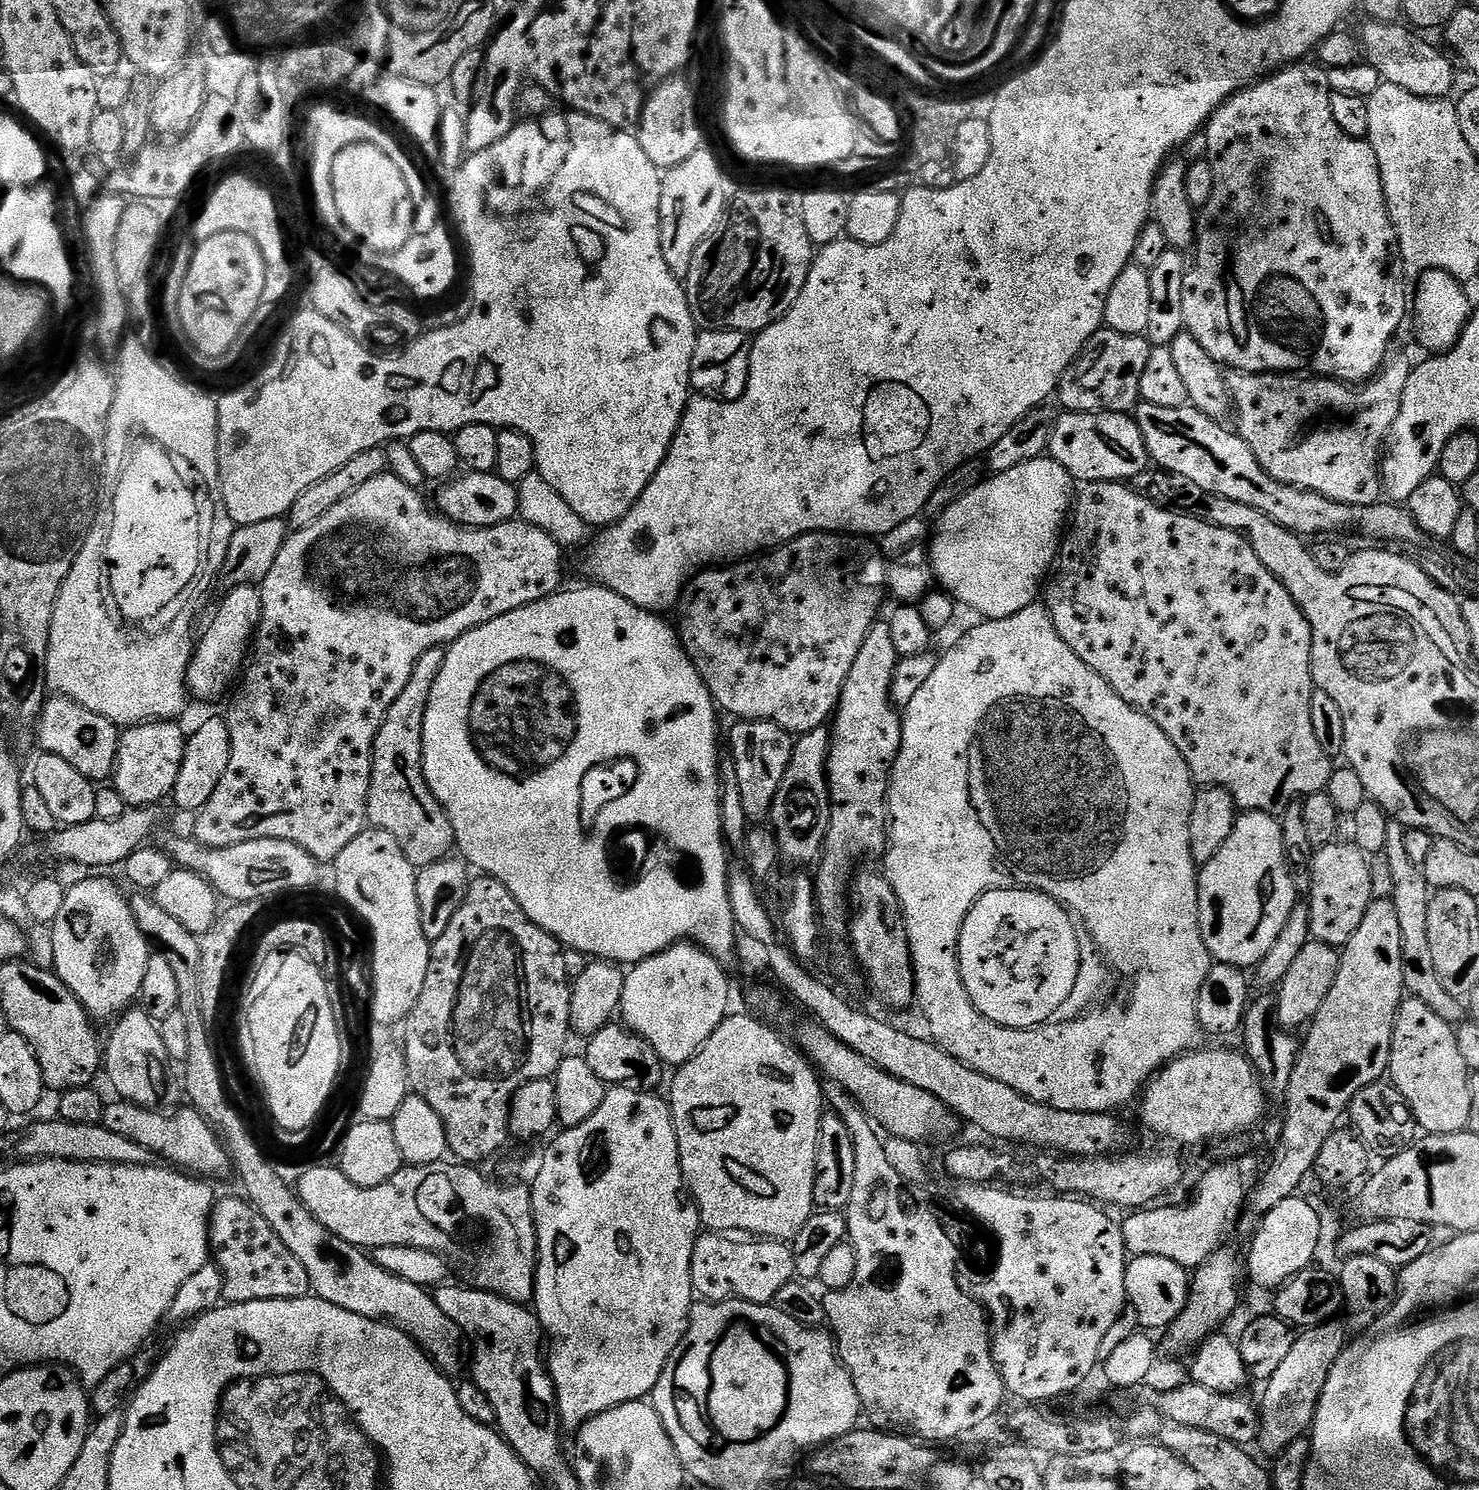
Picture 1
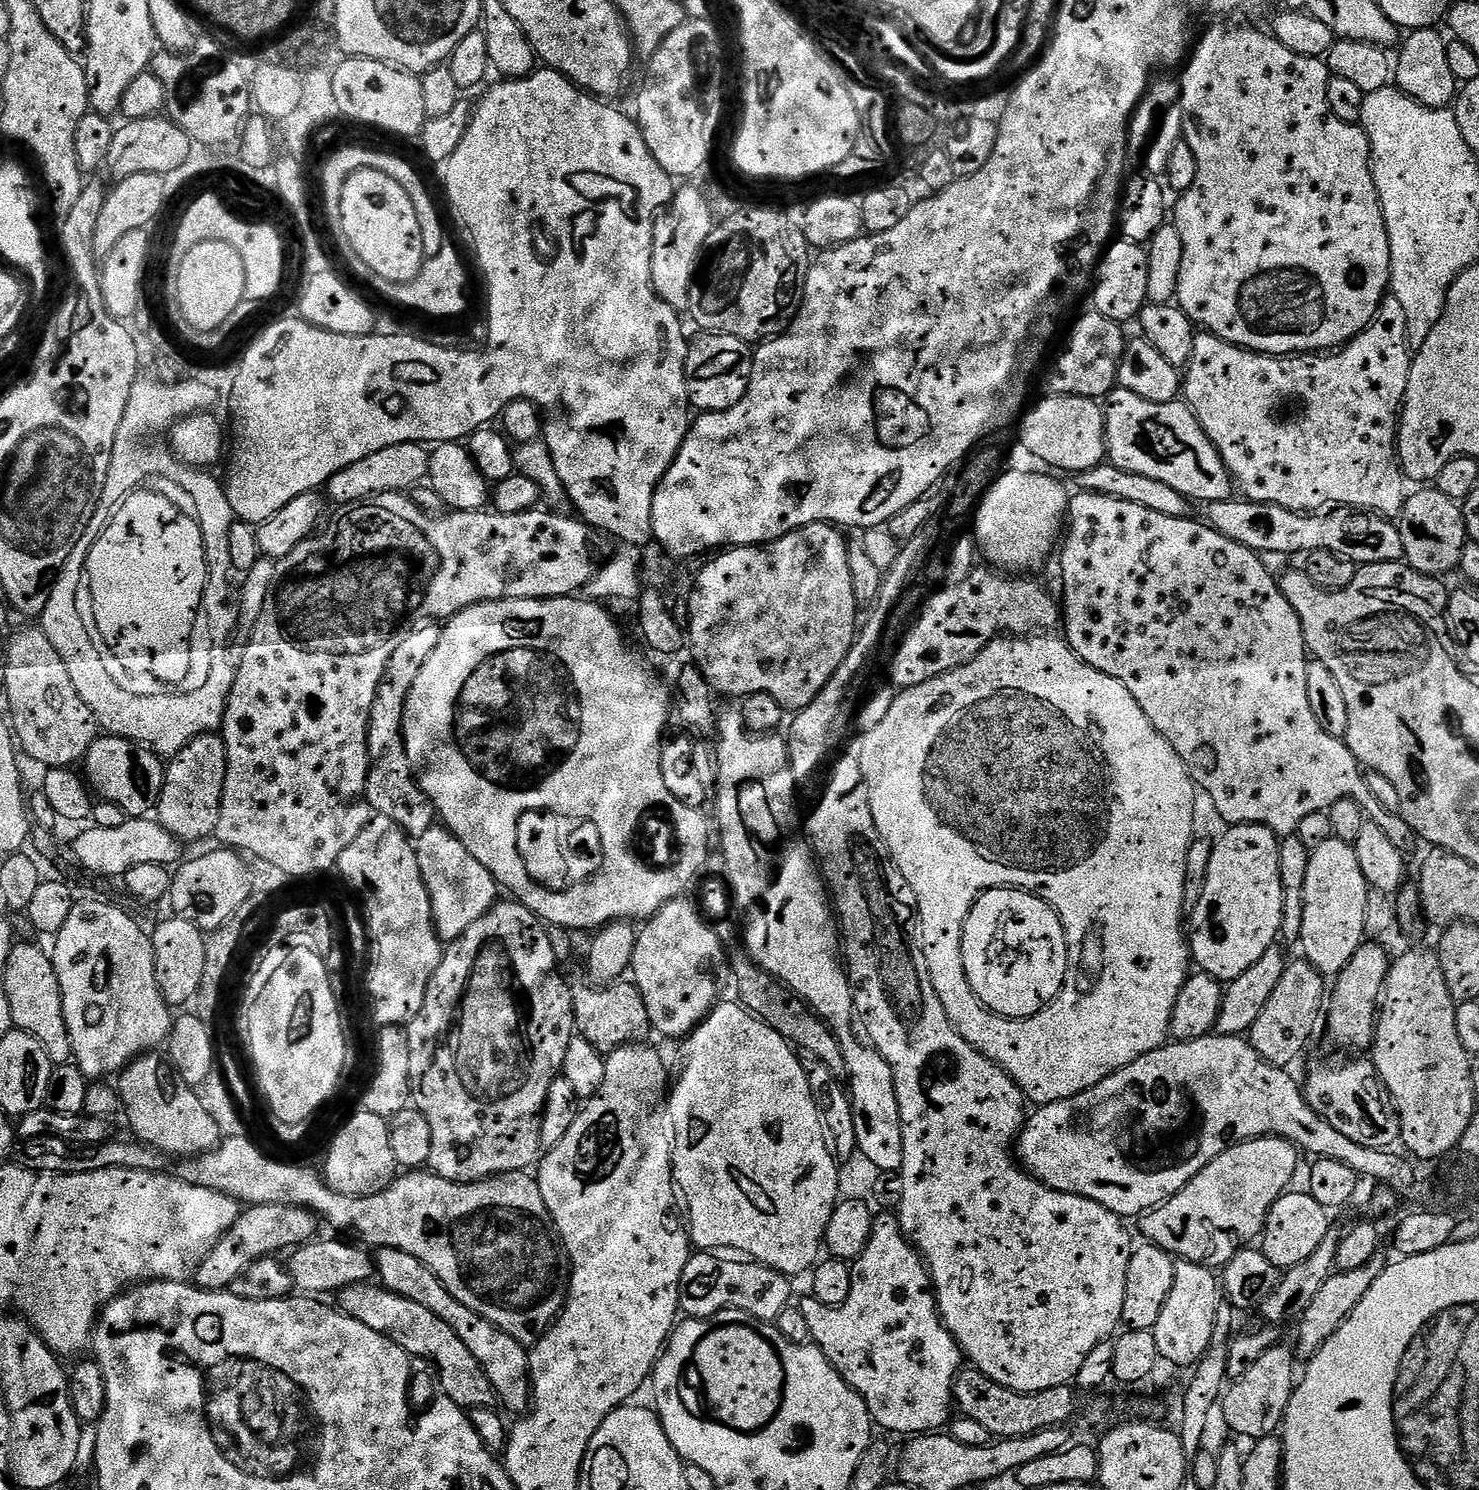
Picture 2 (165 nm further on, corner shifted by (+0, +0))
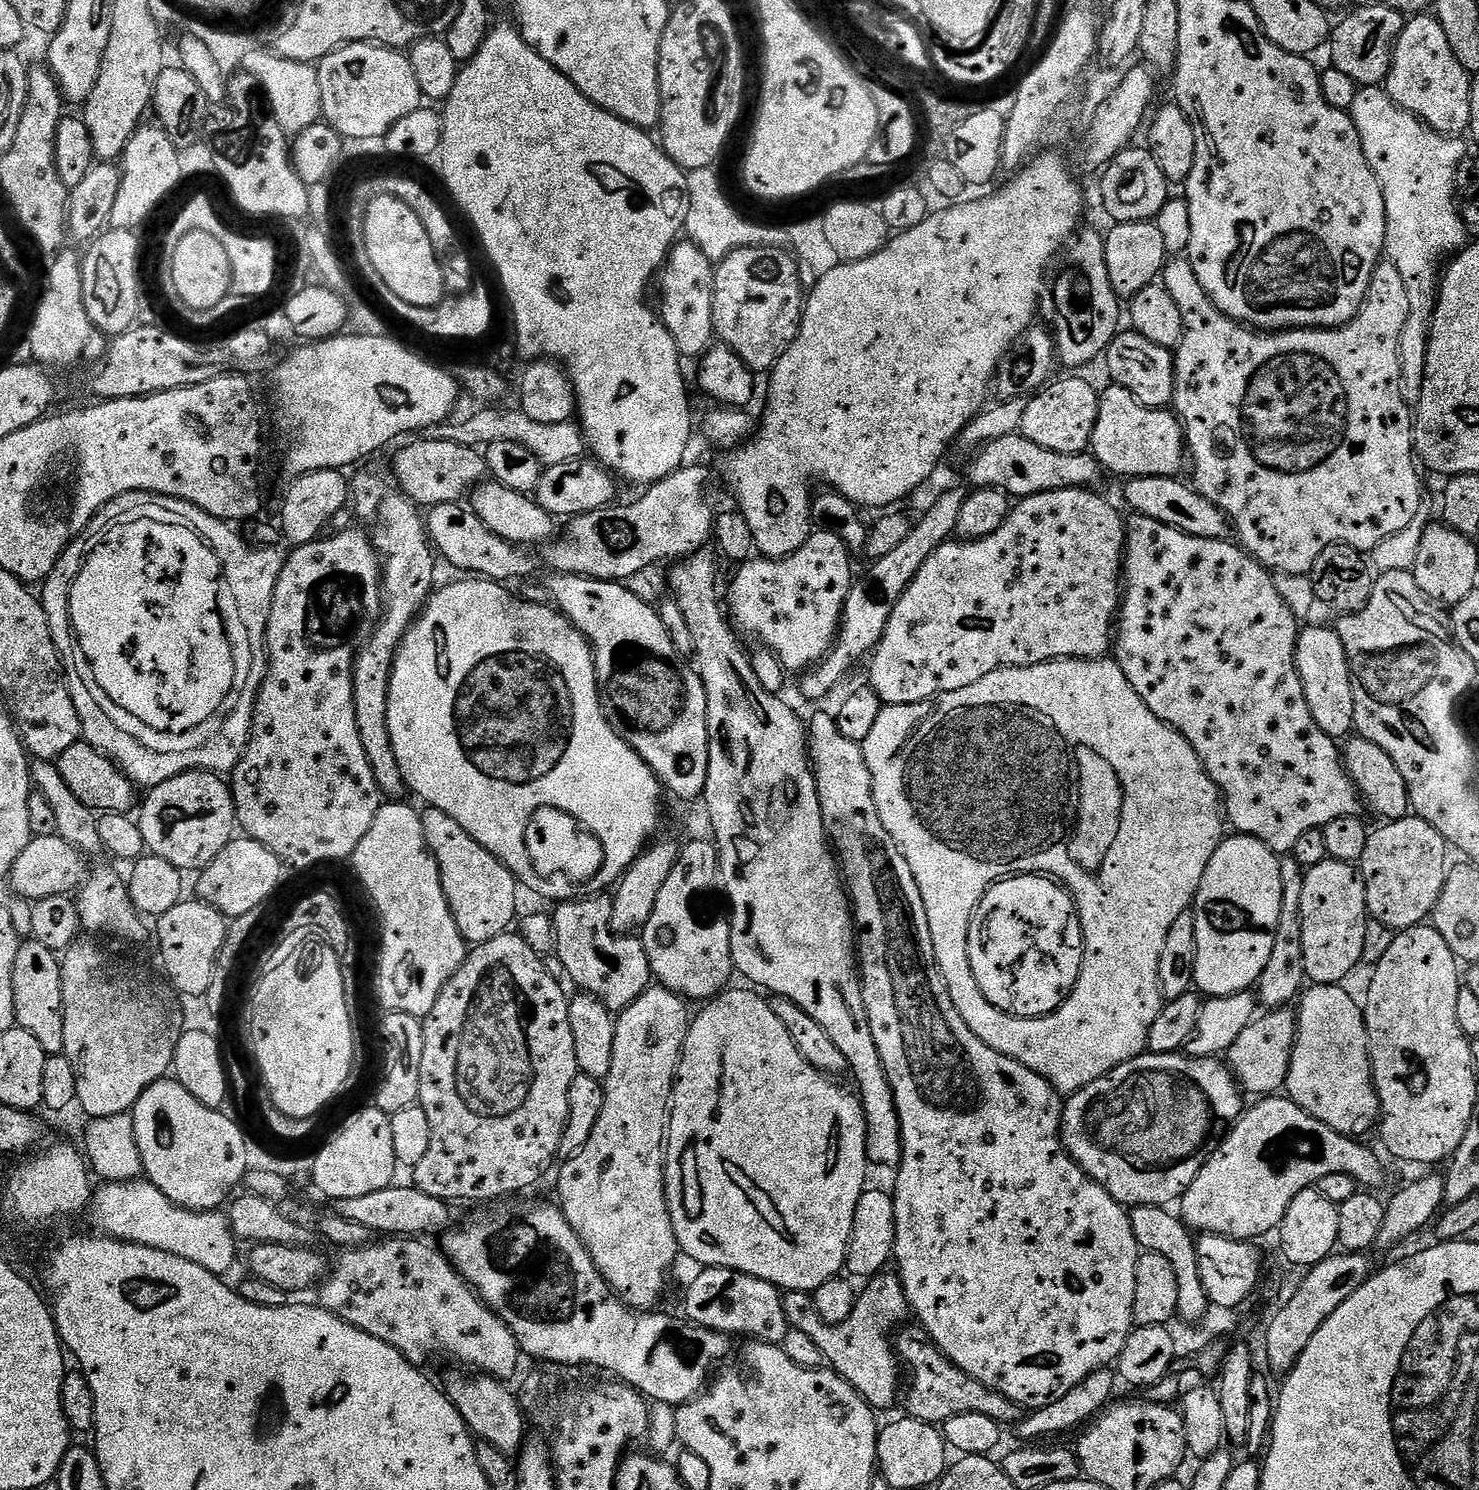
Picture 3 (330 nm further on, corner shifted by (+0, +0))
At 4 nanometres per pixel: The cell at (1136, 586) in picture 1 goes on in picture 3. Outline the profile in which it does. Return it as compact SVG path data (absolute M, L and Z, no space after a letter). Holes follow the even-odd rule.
M1135 514L1127 517L1124 526L1124 563L1122 565L1122 599L1120 601L1120 610L1114 625L1114 659L1117 666L1122 670L1122 674L1126 674L1126 678L1130 682L1130 686L1134 686L1134 694L1138 694L1138 698L1142 698L1142 702L1146 702L1146 706L1150 706L1152 713L1156 715L1162 722L1166 722L1174 730L1178 730L1178 734L1182 734L1186 738L1186 742L1190 742L1190 746L1194 746L1194 754L1198 754L1198 758L1202 762L1202 766L1206 770L1206 774L1212 781L1216 783L1216 791L1220 794L1223 811L1226 813L1226 820L1229 825L1232 824L1237 833L1242 836L1253 836L1258 838L1269 850L1277 854L1291 853L1294 842L1298 842L1298 838L1302 838L1302 834L1306 834L1315 828L1323 829L1326 822L1334 822L1334 818L1342 818L1343 816L1360 816L1362 810L1362 797L1356 788L1352 785L1352 780L1348 776L1348 772L1344 769L1344 761L1342 759L1341 749L1338 747L1337 741L1333 737L1328 736L1320 729L1318 722L1314 722L1314 718L1310 714L1310 710L1306 706L1306 698L1302 690L1302 682L1300 675L1296 669L1296 638L1298 635L1298 619L1286 606L1286 602L1282 600L1282 596L1275 589L1275 582L1267 568L1263 568L1257 560L1249 556L1239 543L1233 542L1231 539L1215 540L1214 538L1194 538L1190 534L1182 534L1182 530L1174 530L1170 526L1166 526L1162 522L1154 522L1154 518L1146 518L1145 516L1137 516Z

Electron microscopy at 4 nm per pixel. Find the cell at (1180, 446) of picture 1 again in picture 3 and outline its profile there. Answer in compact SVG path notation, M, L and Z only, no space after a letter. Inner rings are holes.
M1108 386L1100 392L1100 405L1098 406L1098 418L1094 426L1094 434L1090 445L1091 455L1095 456L1101 469L1117 472L1123 478L1135 478L1138 476L1170 476L1175 477L1180 467L1186 464L1186 445L1184 443L1184 429L1180 427L1180 421L1171 411L1163 408L1147 408L1138 401L1133 400L1132 395L1124 388Z

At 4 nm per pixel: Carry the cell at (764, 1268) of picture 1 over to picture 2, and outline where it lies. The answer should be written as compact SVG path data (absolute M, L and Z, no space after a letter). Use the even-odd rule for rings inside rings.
M708 1250L697 1251L686 1262L686 1270L682 1270L680 1279L680 1307L683 1315L688 1318L707 1318L716 1316L719 1312L724 1312L728 1308L733 1308L739 1312L745 1312L754 1317L755 1320L766 1320L774 1322L782 1314L782 1310L789 1307L792 1296L792 1288L789 1277L783 1272L775 1272L773 1268L766 1267L765 1264L755 1262L745 1262L740 1260L723 1260L723 1255L713 1254Z

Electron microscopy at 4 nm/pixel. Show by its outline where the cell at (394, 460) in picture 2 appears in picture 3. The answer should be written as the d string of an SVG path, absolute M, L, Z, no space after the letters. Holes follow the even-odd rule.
M419 438L413 439L413 444L406 445L393 458L390 472L404 497L424 510L463 501L486 476L484 457L477 449L458 442L422 441Z

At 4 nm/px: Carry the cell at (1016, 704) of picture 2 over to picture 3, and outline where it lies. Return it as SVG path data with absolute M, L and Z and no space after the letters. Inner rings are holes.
M1115 659L1047 660L1045 664L1035 664L1029 668L999 668L986 674L986 678L978 678L978 682L970 686L962 686L962 690L950 690L932 700L923 700L917 704L889 704L881 707L877 722L864 739L862 747L866 766L870 770L878 818L882 818L886 834L890 834L896 848L904 855L910 866L910 874L914 874L914 882L918 882L922 902L926 906L936 969L950 994L950 1002L954 1002L954 1010L962 1014L962 1022L970 1026L974 1038L986 1042L990 1050L998 1050L998 1054L1006 1054L1006 1058L1022 1062L1046 1078L1046 1082L1061 1094L1082 1090L1119 1064L1133 1060L1135 1056L1145 1055L1150 1026L1154 1026L1154 1018L1158 1018L1162 1007L1158 982L1160 951L1162 946L1166 946L1166 934L1170 934L1174 918L1193 907L1202 874L1214 850L1218 850L1221 840L1225 839L1226 824L1222 819L1222 801L1216 791L1216 783L1206 774L1198 754L1194 754L1194 746L1190 746L1190 742L1186 742L1178 730L1158 719L1150 706L1146 706L1146 702L1134 694L1134 686L1130 686L1126 674L1122 674ZM1037 874L1051 876L1072 895L1084 935L1084 957L1078 982L1063 1004L1049 1016L1025 1018L998 1010L998 1006L990 1003L986 994L978 990L978 982L974 982L974 974L970 970L968 927L972 924L973 912L992 885L999 880L1007 880L1009 876Z

